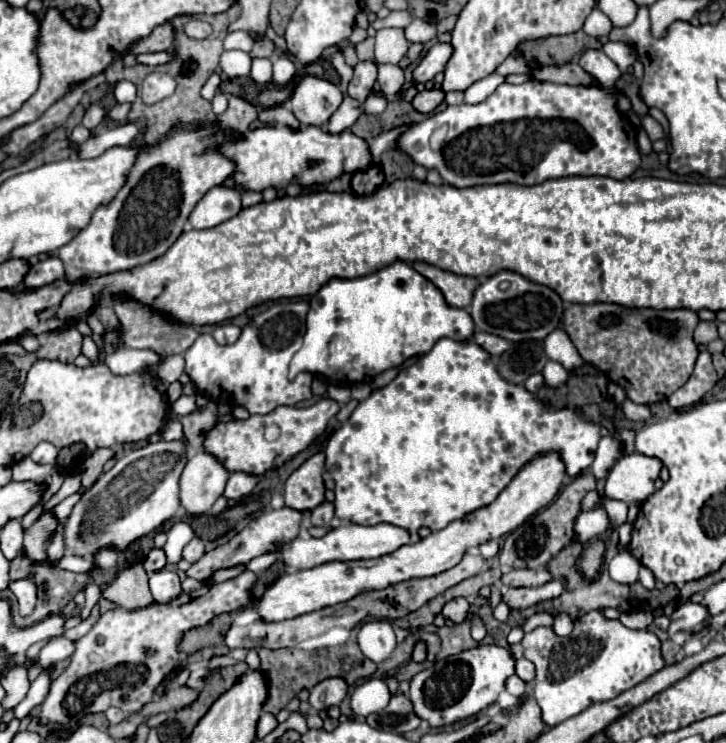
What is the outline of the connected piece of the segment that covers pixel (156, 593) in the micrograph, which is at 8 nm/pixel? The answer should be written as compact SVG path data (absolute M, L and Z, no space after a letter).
M165 567L149 577L149 589L157 603L167 603L167 599L175 599L181 595L181 581L173 567Z

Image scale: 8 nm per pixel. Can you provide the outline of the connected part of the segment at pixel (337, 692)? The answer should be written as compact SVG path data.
M329 677L329 679L323 679L321 683L317 683L313 689L311 689L311 697L309 697L309 703L315 711L319 709L325 709L325 707L331 707L331 705L339 705L345 695L347 695L347 681L343 677Z

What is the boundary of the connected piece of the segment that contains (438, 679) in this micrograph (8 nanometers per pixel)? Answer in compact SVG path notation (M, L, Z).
M477 645L475 649L435 661L411 679L409 699L415 703L415 713L427 719L433 727L451 725L467 719L491 705L505 689L505 679L515 673L515 659L509 649L497 645Z

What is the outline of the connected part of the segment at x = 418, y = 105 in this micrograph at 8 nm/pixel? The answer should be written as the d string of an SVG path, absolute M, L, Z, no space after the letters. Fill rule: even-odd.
M423 89L415 95L413 99L413 107L419 111L419 113L431 113L433 109L437 109L441 103L445 101L445 91L443 89Z

